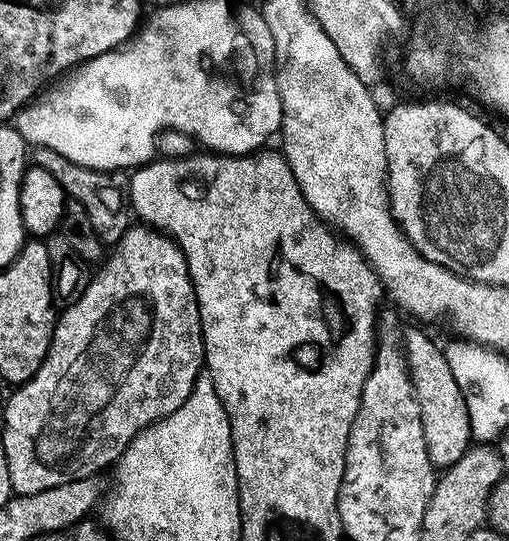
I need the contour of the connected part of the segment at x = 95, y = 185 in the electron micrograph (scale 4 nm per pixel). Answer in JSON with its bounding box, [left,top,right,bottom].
[33,147,133,245]

